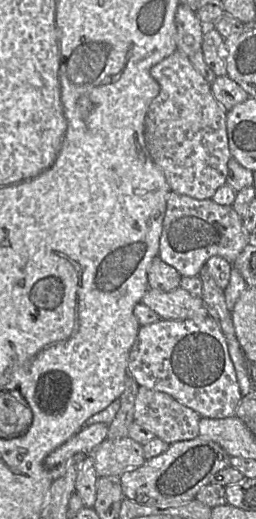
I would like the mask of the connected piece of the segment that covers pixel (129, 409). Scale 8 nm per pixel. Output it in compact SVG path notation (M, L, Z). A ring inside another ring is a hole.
M132 375L126 377L124 391L119 397L120 408L109 424L109 439L128 437L129 427L134 422L135 400L139 385Z

